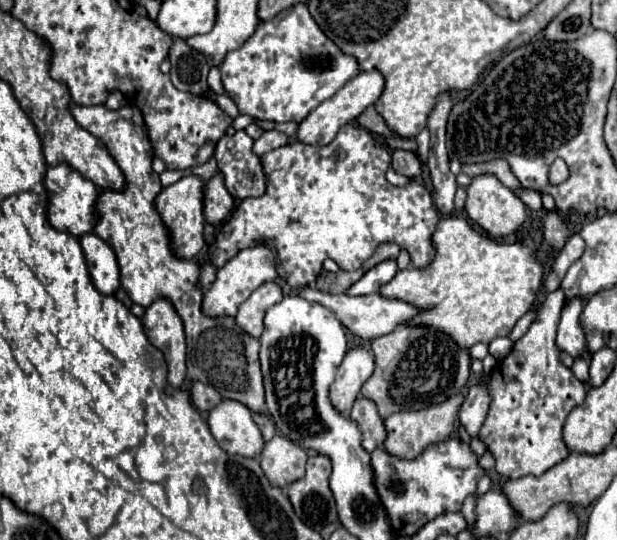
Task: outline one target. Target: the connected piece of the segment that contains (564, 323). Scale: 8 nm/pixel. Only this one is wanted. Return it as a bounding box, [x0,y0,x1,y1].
[557,297,585,357]

